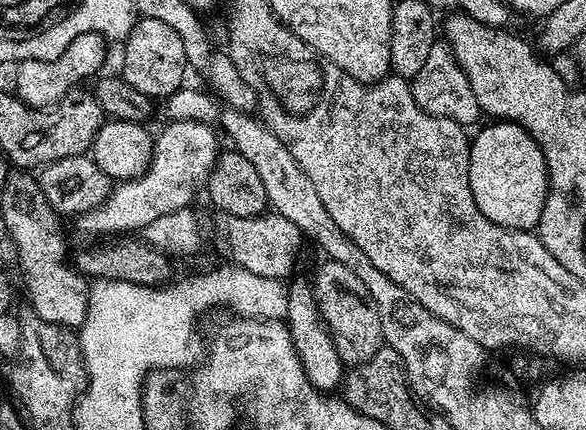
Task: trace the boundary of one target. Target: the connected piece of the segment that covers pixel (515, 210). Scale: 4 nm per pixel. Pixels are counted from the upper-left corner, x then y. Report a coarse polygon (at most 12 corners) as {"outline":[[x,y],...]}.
{"outline":[[517,123],[469,149],[467,193],[506,231],[541,214],[539,153]]}

